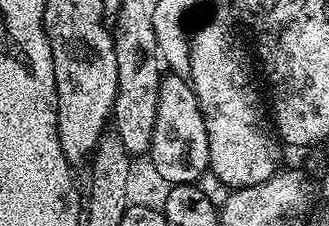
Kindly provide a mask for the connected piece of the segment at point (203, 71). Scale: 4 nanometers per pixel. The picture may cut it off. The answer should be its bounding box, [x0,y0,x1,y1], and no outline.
[189,18,279,188]

